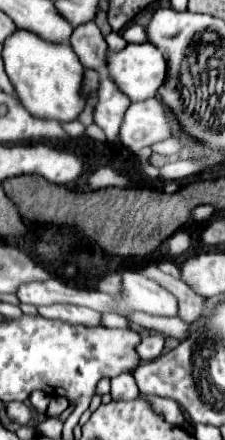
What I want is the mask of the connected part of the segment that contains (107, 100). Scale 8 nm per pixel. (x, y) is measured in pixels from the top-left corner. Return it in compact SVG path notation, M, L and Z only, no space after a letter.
M109 76L99 78L99 88L97 88L97 104L95 104L95 122L101 130L119 130L123 112L131 104L129 98L119 92L119 88L109 80Z

